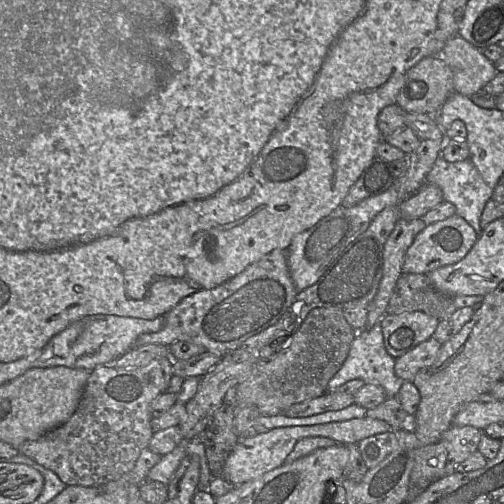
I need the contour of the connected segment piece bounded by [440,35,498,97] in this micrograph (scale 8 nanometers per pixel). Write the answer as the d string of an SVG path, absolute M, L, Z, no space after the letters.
M459 35L447 40L440 56L453 72L455 93L464 96L482 90L498 72L481 50Z

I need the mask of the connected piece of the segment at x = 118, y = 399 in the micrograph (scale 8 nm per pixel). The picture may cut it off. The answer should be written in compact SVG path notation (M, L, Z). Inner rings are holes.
M162 357L135 369L120 369L114 364L101 365L91 371L82 398L72 417L41 438L24 442L17 450L43 467L55 472L67 485L93 487L119 480L133 470L143 449L153 435L151 403L167 391L173 375L173 359Z

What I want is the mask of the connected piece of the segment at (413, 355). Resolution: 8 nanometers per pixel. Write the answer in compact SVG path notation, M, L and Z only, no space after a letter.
M433 337L395 359L394 373L400 379L412 381L422 368L431 365L442 344Z

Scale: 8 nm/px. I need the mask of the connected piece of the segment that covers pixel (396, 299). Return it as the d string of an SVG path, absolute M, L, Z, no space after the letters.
M402 273L390 296L386 314L420 311L442 320L456 309L452 297L438 291L427 275Z

